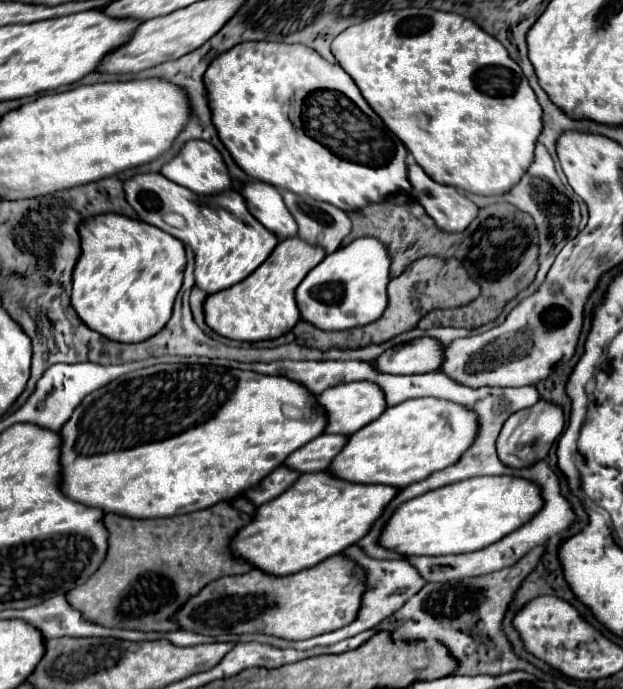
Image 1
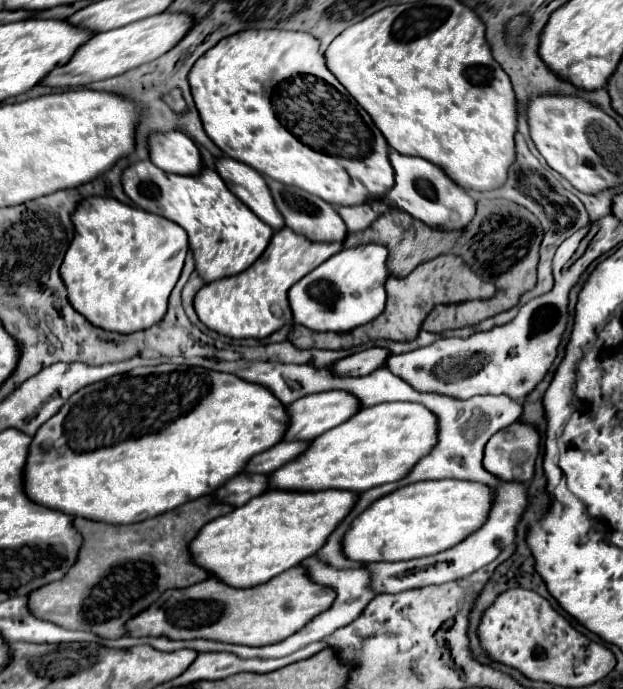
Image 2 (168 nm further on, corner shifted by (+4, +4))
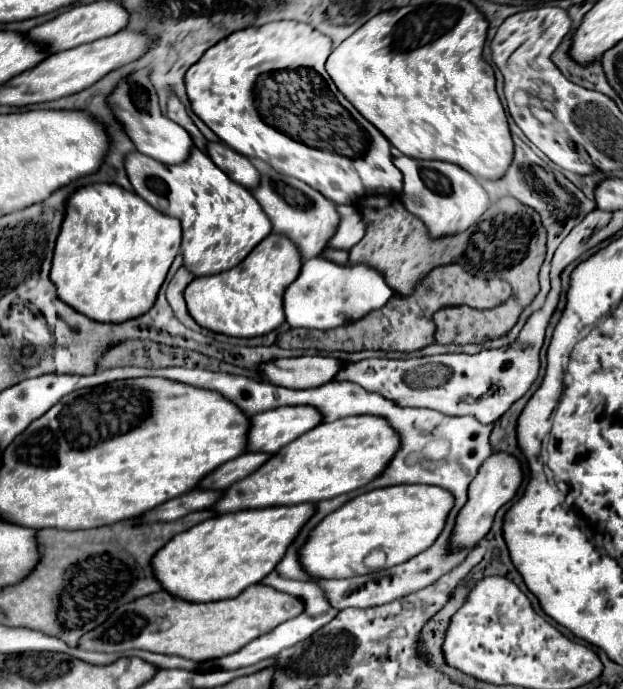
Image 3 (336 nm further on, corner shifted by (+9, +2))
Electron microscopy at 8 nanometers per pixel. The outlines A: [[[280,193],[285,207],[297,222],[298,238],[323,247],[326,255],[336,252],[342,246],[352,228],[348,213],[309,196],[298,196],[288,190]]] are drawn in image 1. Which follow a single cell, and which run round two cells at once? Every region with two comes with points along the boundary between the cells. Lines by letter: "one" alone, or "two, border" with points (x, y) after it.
A: one

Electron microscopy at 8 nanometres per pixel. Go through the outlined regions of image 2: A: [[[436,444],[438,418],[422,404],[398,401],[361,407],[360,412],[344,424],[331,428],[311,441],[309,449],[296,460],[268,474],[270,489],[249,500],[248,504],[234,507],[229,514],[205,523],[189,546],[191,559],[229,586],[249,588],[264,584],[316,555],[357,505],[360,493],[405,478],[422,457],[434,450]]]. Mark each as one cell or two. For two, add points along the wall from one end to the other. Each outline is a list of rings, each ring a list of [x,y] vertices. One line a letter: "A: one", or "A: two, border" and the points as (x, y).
A: two, border (270, 489), (319, 490), (336, 488), (349, 489), (358, 494)

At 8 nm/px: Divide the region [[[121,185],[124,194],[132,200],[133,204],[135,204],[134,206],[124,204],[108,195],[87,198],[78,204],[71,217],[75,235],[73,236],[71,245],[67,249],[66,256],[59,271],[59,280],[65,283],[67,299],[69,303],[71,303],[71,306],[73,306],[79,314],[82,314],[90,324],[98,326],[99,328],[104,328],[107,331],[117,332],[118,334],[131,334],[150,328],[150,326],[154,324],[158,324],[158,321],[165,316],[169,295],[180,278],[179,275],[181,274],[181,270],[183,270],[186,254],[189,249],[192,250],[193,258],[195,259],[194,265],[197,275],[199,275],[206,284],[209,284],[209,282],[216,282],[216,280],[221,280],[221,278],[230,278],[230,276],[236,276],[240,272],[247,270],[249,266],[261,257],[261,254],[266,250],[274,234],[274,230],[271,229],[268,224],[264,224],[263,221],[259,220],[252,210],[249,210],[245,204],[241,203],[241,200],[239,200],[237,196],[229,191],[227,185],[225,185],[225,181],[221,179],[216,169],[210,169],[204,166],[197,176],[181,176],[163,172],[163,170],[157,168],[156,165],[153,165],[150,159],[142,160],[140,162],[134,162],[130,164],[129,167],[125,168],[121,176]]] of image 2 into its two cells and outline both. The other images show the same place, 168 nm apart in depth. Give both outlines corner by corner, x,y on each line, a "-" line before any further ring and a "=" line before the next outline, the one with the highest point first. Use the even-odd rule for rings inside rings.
150,159
142,160
125,168
121,176
121,185
124,194
132,200
134,206
142,208
144,212
167,218
167,220
174,222
174,224
185,230
189,249
192,250
195,259
195,271
206,284
216,282
221,278
236,276
247,270
261,257
274,234
274,230
268,224
264,224
263,221
259,220
252,210
249,210
237,196
229,191
225,181
221,179
216,169
204,166
197,176
181,176
163,172
156,165
153,165
=
108,195
94,196
83,200
83,202
78,204
76,210
74,210
71,220
75,235
73,236
71,245
67,249
66,256
59,271
59,280
65,283
67,299
69,303
71,303
71,306
73,306
79,314
82,314
93,326
104,328
107,331
117,332
118,334
131,334
158,324
158,321
165,316
169,295
180,278
179,275
181,274
181,270
183,270
186,254
189,250
188,237
185,230
183,230
181,226
174,224
174,222
170,222
167,218
144,212
144,210
138,208
138,206
129,206

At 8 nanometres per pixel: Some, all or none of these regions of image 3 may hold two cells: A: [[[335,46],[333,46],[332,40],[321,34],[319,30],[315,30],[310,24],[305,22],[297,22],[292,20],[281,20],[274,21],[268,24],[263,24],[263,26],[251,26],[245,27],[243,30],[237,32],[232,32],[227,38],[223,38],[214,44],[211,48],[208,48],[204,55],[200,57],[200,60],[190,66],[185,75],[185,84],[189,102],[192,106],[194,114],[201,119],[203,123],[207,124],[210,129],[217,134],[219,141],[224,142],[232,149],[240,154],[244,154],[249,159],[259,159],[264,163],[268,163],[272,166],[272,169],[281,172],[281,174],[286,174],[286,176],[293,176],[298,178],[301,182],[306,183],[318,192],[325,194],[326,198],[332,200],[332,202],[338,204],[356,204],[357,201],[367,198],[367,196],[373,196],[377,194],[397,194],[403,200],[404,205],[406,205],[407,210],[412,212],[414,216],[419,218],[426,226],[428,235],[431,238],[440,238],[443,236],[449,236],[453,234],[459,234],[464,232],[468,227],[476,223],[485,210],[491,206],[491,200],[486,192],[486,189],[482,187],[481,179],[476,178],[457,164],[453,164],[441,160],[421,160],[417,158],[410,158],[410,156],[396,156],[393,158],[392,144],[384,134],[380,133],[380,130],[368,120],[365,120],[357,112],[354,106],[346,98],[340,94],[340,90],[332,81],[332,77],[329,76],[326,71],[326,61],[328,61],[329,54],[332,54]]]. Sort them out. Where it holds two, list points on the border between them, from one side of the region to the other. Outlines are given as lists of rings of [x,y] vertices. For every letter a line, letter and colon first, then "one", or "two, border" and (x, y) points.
A: two, border (393, 158), (393, 164), (402, 175), (403, 180), (399, 194)

